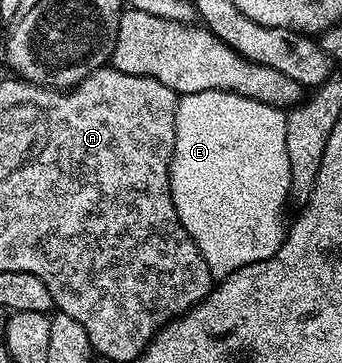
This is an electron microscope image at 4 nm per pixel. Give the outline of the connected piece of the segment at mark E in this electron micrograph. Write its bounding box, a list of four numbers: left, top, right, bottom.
[171,90,291,280]

